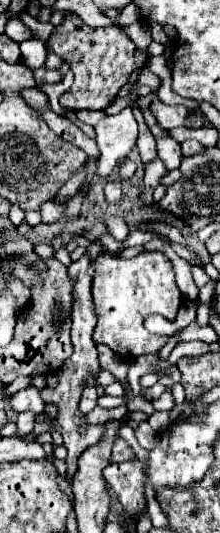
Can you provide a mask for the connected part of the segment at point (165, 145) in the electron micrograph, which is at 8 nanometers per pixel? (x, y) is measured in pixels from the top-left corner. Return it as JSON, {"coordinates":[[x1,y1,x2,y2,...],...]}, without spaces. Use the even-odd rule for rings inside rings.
{"coordinates":[[152,126,150,132,154,134,156,142,158,142,158,158,166,164,168,170,174,170,180,166,180,160,182,160,182,154,180,154,180,144,176,140,172,140,168,134,164,134,160,130,160,126]]}

